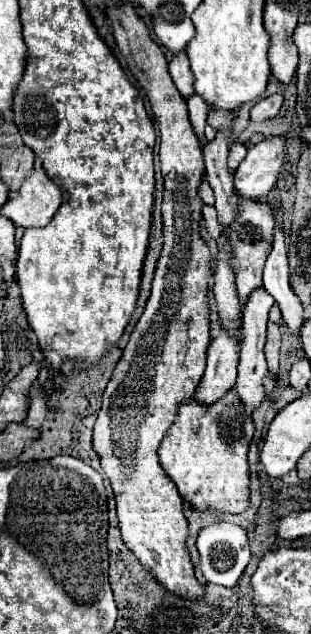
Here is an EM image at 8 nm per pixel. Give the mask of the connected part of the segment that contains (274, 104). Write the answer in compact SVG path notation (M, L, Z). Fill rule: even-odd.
M273 94L267 98L261 98L253 108L251 108L251 122L263 122L269 118L275 118L281 110L283 104L283 96L281 94Z

